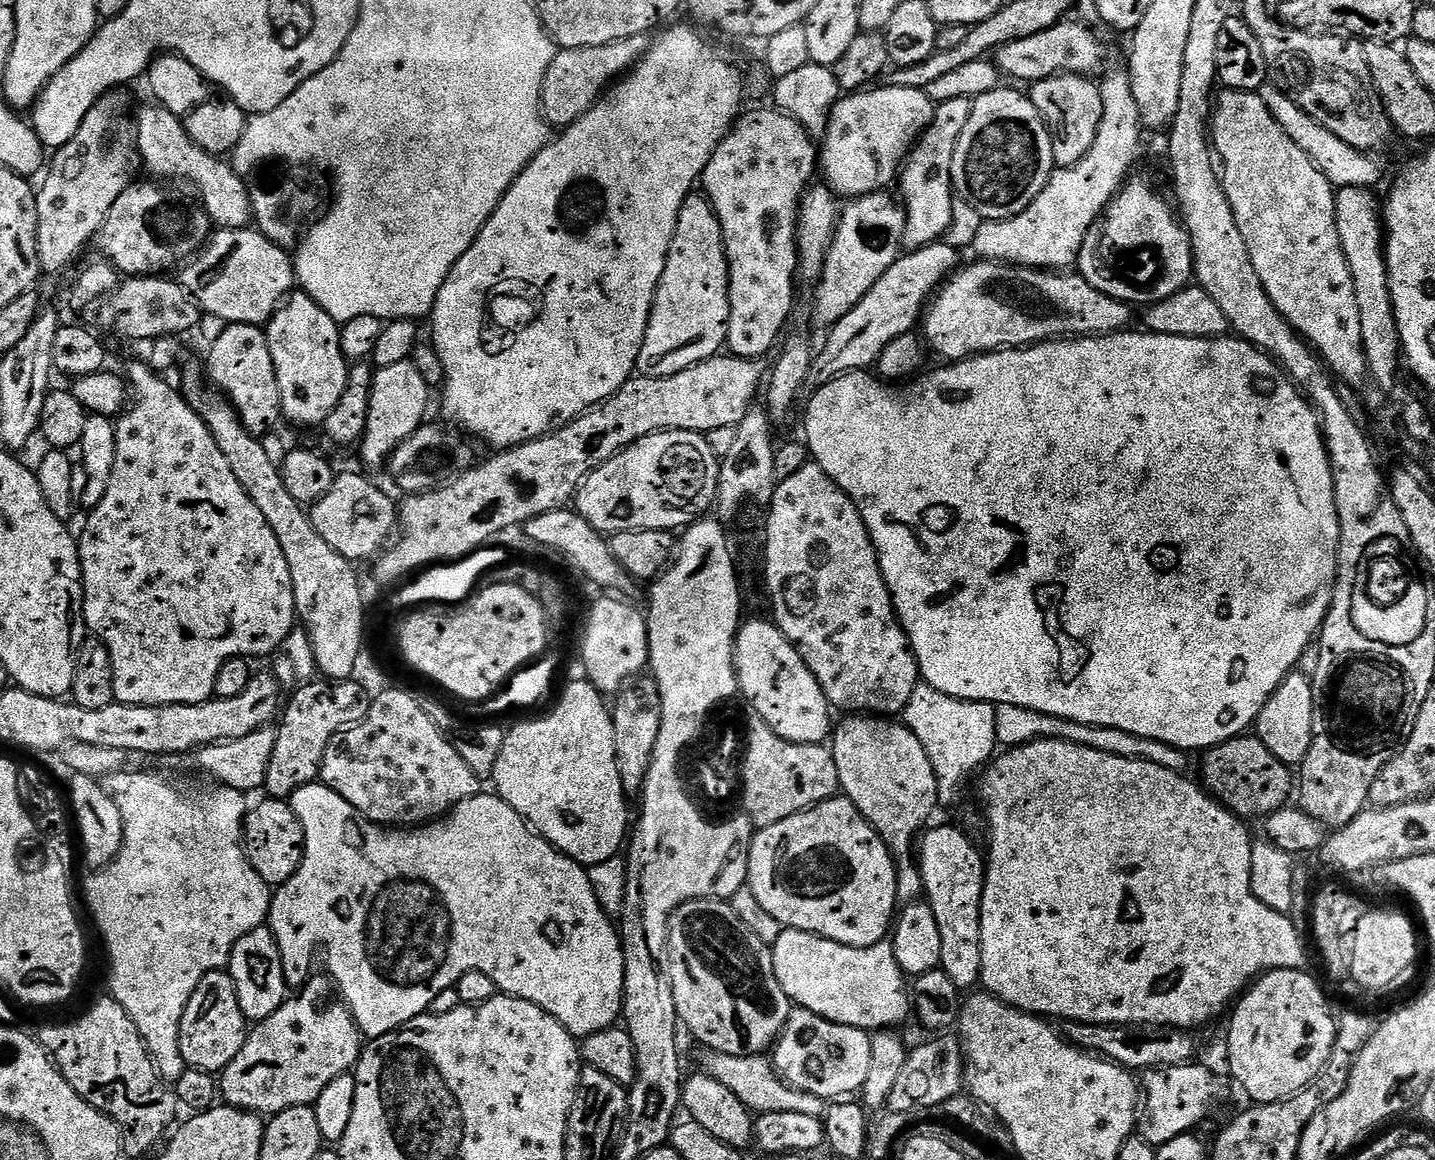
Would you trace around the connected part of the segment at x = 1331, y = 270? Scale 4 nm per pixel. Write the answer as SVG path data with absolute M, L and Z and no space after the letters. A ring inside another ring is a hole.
M1233 88L1221 91L1214 100L1210 139L1215 155L1222 161L1222 183L1230 210L1234 210L1234 222L1238 222L1242 242L1250 250L1250 262L1254 262L1254 270L1270 302L1274 302L1284 321L1312 345L1339 383L1363 389L1370 377L1362 346L1358 298L1354 298L1354 278L1350 266L1346 266L1346 254L1342 254L1342 242L1338 238L1336 190L1287 136L1286 130L1274 122L1274 114L1266 110L1266 102L1262 102L1259 92L1239 92Z

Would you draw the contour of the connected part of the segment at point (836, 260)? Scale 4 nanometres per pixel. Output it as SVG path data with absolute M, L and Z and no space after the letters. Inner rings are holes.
M887 191L875 192L869 196L858 196L847 201L839 209L836 229L824 259L824 268L820 279L815 281L816 297L812 300L812 320L821 330L827 330L837 324L894 266L904 248L904 231L908 213L895 195L888 196Z

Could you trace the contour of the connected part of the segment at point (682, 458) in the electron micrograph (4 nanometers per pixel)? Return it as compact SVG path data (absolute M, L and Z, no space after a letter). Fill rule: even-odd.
M686 430L655 432L635 440L630 447L610 458L610 462L591 472L575 494L574 508L590 526L594 526L594 530L605 534L626 530L683 530L701 519L707 508L713 507L719 481L720 460L714 450L710 450L707 435Z

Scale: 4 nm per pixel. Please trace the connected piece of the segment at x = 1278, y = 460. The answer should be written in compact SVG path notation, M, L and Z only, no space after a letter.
M1147 330L1132 331L1110 332L1107 336L1044 340L1040 344L1030 344L1023 348L983 352L981 356L969 356L967 360L945 363L945 368L936 368L933 372L925 371L915 381L916 385L904 382L897 386L875 375L872 377L873 373L868 370L845 372L843 376L834 378L829 384L824 384L811 393L812 401L809 402L808 413L804 416L802 436L811 459L851 498L856 509L860 511L860 517L874 542L884 581L892 595L892 605L896 607L896 616L912 644L912 653L916 655L923 683L934 686L934 690L942 690L942 694L950 694L950 698L977 700L994 705L1017 704L1030 710L1038 710L1042 714L1050 714L1054 718L1066 718L1070 722L1126 730L1126 734L1150 738L1175 748L1207 750L1247 733L1255 725L1262 706L1266 706L1274 690L1278 690L1280 683L1297 667L1303 651L1319 637L1324 619L1332 609L1332 593L1336 591L1340 550L1340 519L1334 502L1334 474L1316 409L1308 403L1296 383L1267 352L1232 334L1194 338Z

